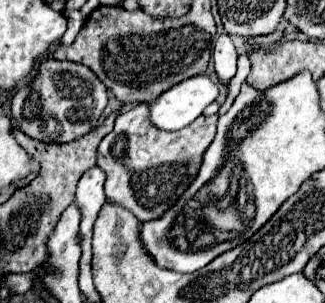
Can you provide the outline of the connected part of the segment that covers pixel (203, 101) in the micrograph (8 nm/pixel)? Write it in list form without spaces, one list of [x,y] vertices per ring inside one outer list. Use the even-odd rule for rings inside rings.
[[[195,75],[161,93],[151,109],[151,121],[159,129],[177,131],[195,121],[217,99],[217,85],[209,75]]]

